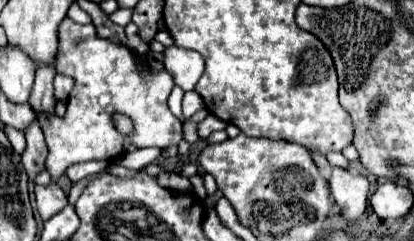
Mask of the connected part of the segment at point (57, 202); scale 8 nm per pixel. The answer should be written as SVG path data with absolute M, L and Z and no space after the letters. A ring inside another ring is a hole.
M66 17L60 23L60 59L56 71L60 75L68 75L74 79L74 89L68 99L68 111L64 117L58 115L38 115L38 123L44 131L46 145L48 145L48 159L46 169L52 177L52 183L45 188L35 186L37 210L43 221L60 212L68 205L67 195L57 185L58 177L64 175L66 167L80 161L92 159L116 159L126 153L130 145L134 147L170 147L178 145L184 137L182 121L172 115L166 101L174 87L174 79L168 71L140 75L136 69L136 61L132 51L126 45L118 45L97 36L94 25L74 23ZM114 113L124 113L132 119L132 133L122 135L116 133L116 127L110 125L110 117Z

